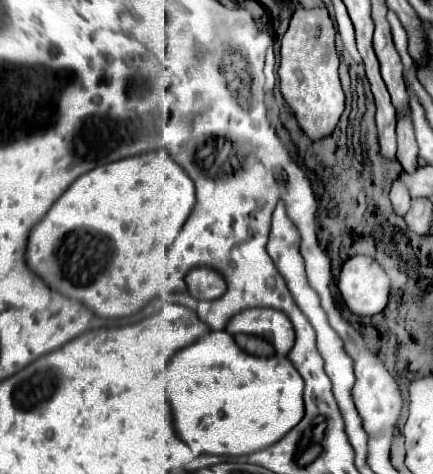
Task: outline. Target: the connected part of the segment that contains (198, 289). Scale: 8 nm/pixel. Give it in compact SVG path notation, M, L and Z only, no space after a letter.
M194 267L184 277L188 293L194 299L218 299L226 291L224 279L210 267Z

